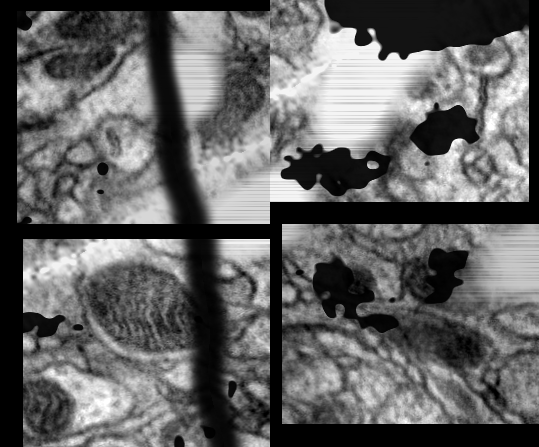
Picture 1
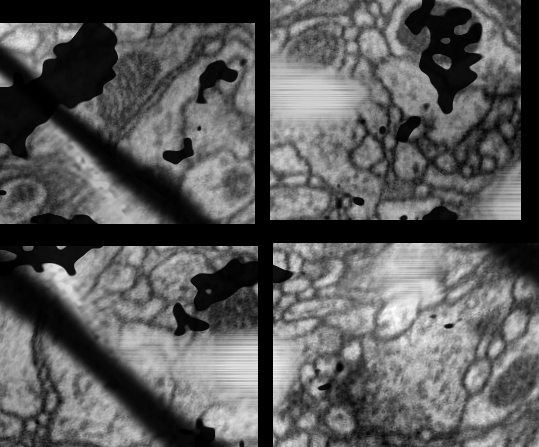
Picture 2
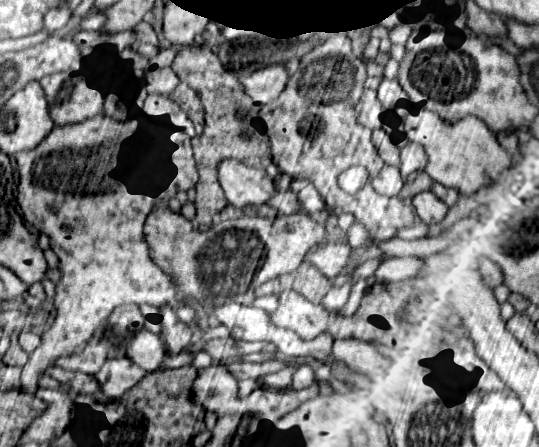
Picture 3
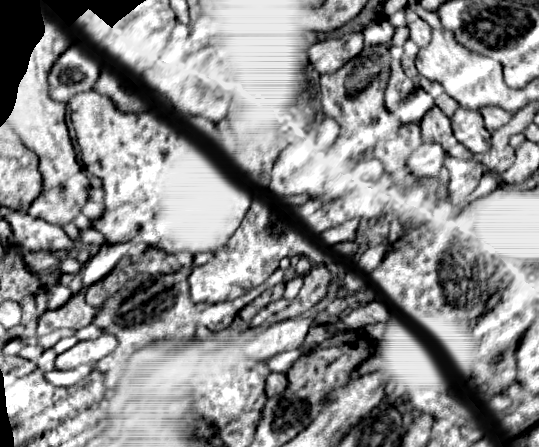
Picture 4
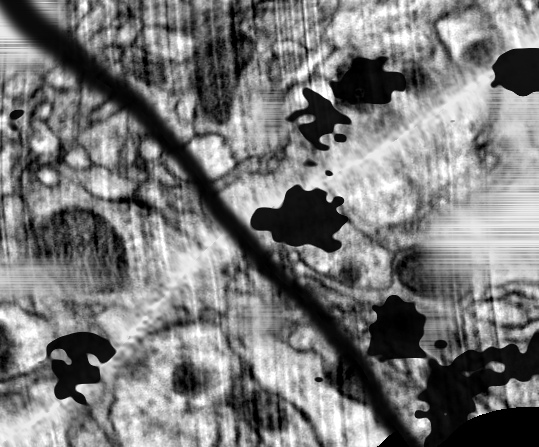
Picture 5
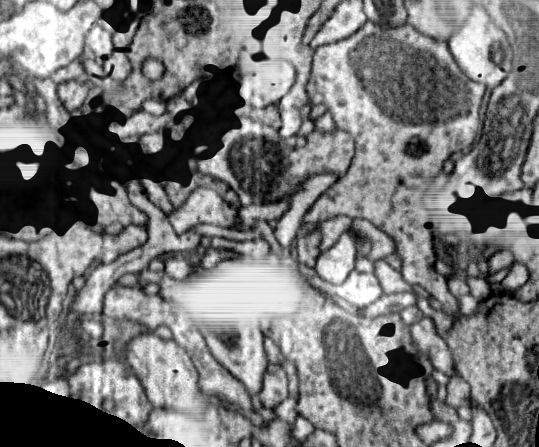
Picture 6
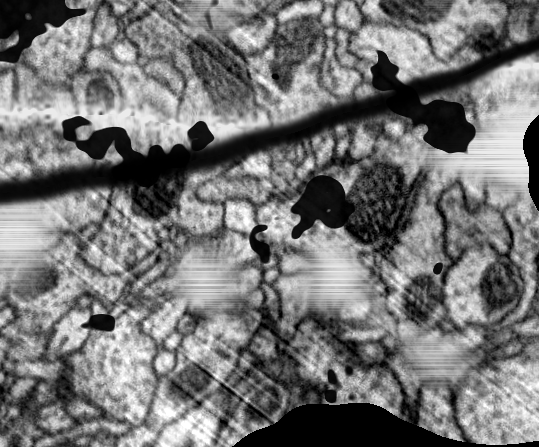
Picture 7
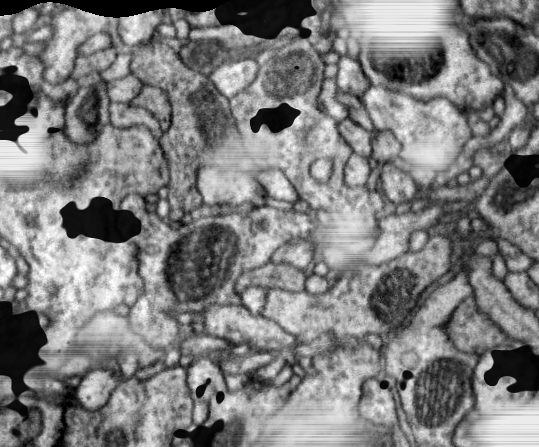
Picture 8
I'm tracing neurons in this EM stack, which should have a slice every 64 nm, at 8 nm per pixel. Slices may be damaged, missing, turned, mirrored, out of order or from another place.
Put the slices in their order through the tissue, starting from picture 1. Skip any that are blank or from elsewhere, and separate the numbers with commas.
1, 5, 4, 7, 2, 8, 3, 6

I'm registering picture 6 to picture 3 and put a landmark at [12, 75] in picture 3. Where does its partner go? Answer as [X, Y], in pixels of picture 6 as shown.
[502, 6]

